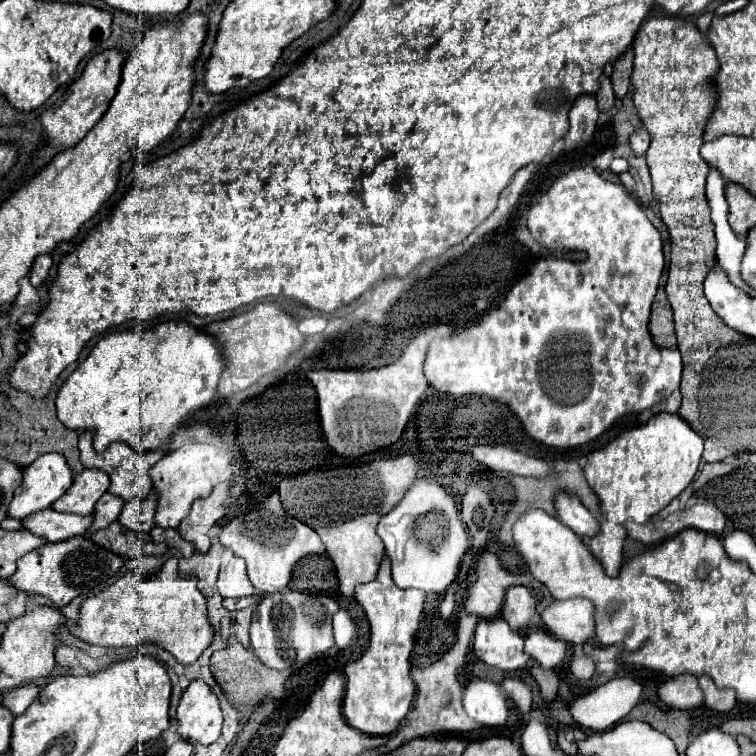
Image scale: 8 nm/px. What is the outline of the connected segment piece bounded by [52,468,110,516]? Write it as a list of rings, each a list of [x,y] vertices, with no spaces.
[[[86,468],[74,478],[68,492],[62,498],[58,498],[52,504],[52,508],[58,512],[88,516],[94,512],[94,504],[108,490],[108,486],[110,486],[110,478],[104,470]]]

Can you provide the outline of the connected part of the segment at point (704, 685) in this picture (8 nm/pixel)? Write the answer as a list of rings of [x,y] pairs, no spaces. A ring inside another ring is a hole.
[[[700,676],[700,688],[704,692],[706,706],[716,710],[716,712],[730,712],[736,704],[736,692],[734,690],[722,690],[718,688],[710,676]]]

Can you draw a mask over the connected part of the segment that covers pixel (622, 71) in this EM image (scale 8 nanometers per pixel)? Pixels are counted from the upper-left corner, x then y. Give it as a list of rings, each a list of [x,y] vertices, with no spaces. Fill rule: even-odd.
[[[632,48],[624,52],[624,56],[614,64],[614,72],[612,72],[612,86],[618,98],[624,98],[632,86],[632,60],[634,60],[634,52]]]

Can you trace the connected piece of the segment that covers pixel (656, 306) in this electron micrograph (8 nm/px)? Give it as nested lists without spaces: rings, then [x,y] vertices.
[[[664,280],[658,288],[658,294],[652,304],[652,316],[650,316],[650,334],[652,340],[658,346],[664,348],[676,348],[676,336],[674,336],[674,320],[672,320],[672,308],[664,294]]]

